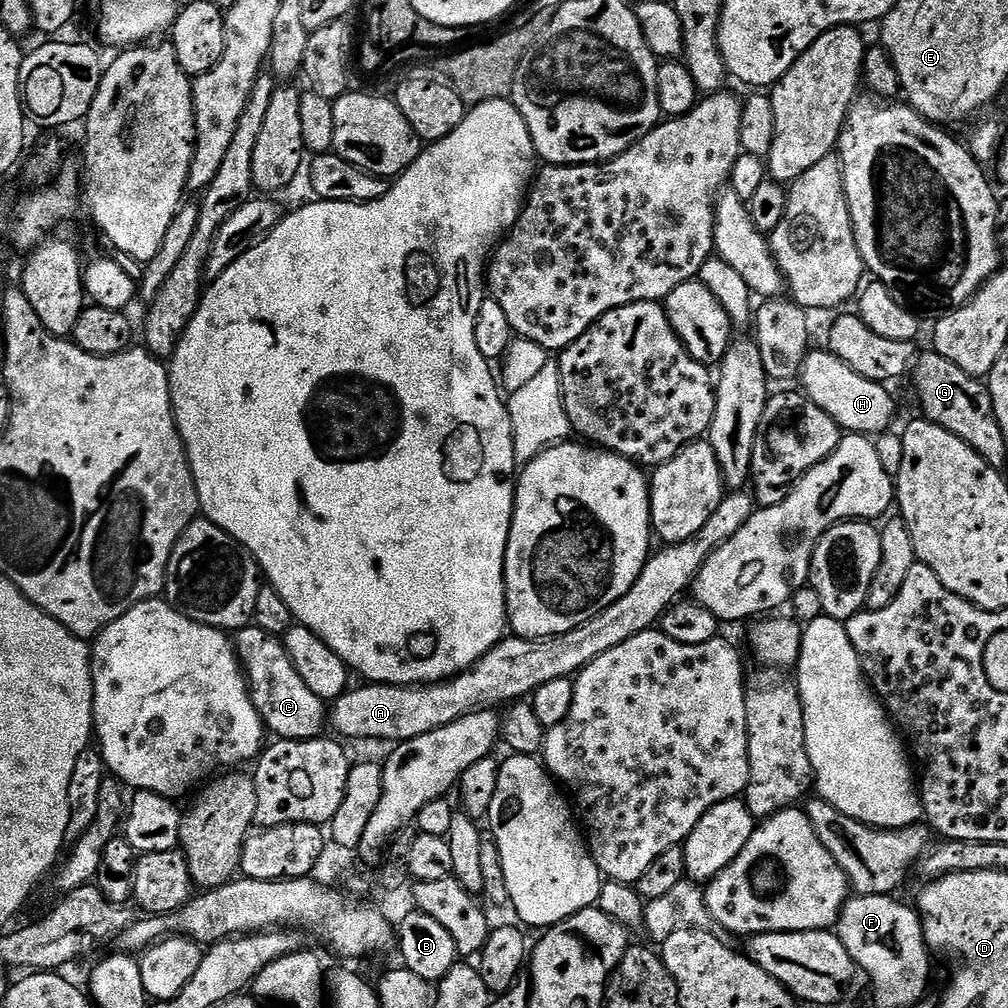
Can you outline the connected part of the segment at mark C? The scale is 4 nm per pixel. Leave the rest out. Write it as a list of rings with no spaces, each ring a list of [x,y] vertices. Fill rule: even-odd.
[[[249,626],[235,633],[234,643],[244,674],[248,677],[248,693],[262,718],[265,729],[271,735],[273,732],[273,737],[281,740],[321,739],[325,735],[324,727],[327,729],[330,724],[329,705],[322,698],[318,698],[318,694],[313,694],[307,688],[306,682],[302,682],[302,674],[298,674],[298,670],[294,670],[294,662],[290,662],[290,658],[286,654],[283,639],[272,636],[261,628]]]

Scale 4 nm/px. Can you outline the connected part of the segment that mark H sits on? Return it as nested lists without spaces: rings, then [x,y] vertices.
[[[809,351],[808,355],[804,357],[803,364],[800,365],[798,380],[799,383],[804,383],[802,385],[804,395],[809,400],[813,400],[822,410],[826,410],[826,414],[830,414],[830,418],[834,418],[834,422],[839,424],[845,433],[883,434],[893,427],[892,419],[896,416],[896,404],[892,401],[891,394],[887,392],[889,389],[876,380],[862,378],[854,370],[850,370],[850,366],[846,366],[846,362],[842,362],[830,351]]]

